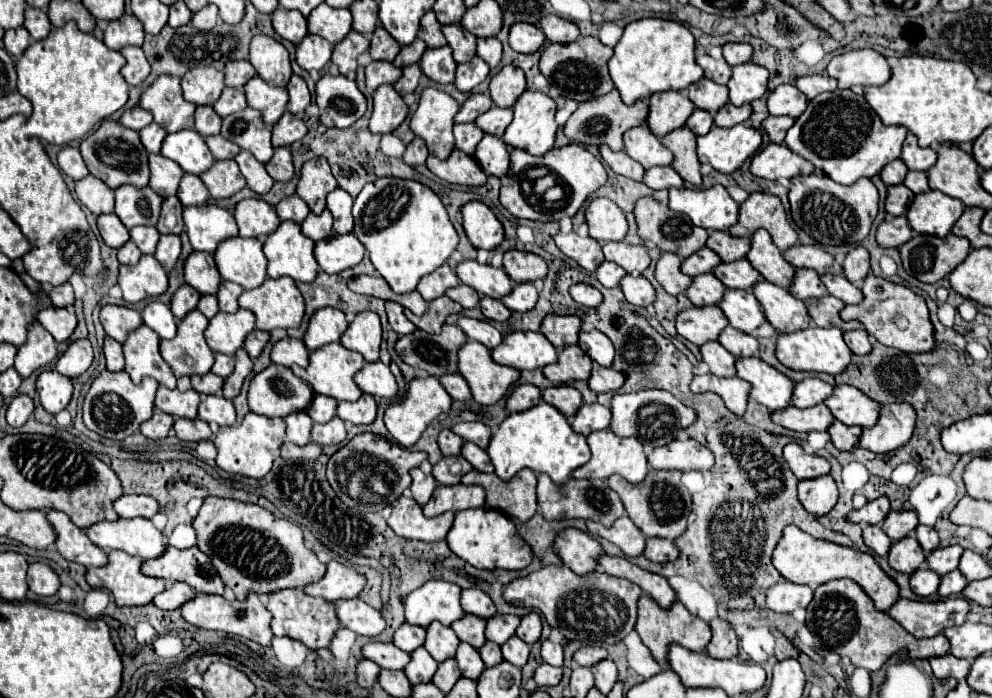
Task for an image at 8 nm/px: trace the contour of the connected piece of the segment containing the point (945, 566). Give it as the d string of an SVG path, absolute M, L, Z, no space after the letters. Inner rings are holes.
M947 546L947 548L933 550L931 556L927 556L927 562L929 562L931 570L935 570L937 574L943 576L943 574L953 572L959 566L961 554L963 554L961 546Z

